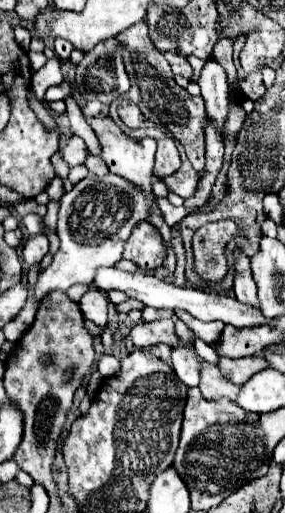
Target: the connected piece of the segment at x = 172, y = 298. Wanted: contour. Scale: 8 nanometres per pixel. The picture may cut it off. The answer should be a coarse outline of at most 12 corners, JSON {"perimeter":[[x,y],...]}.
{"perimeter":[[97,269],[97,291],[119,289],[155,309],[185,309],[235,327],[269,323],[237,299],[175,287],[141,269]]}

